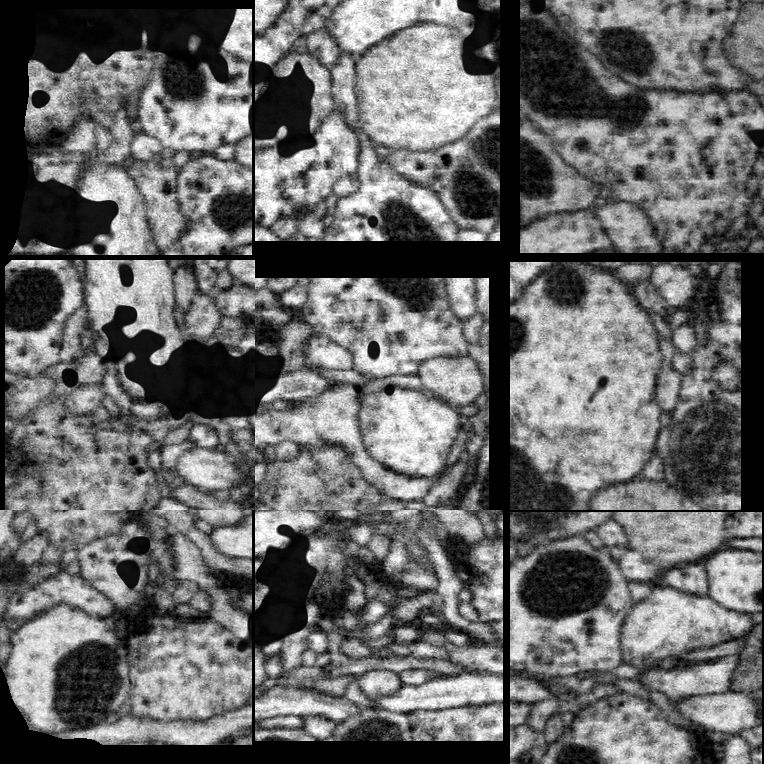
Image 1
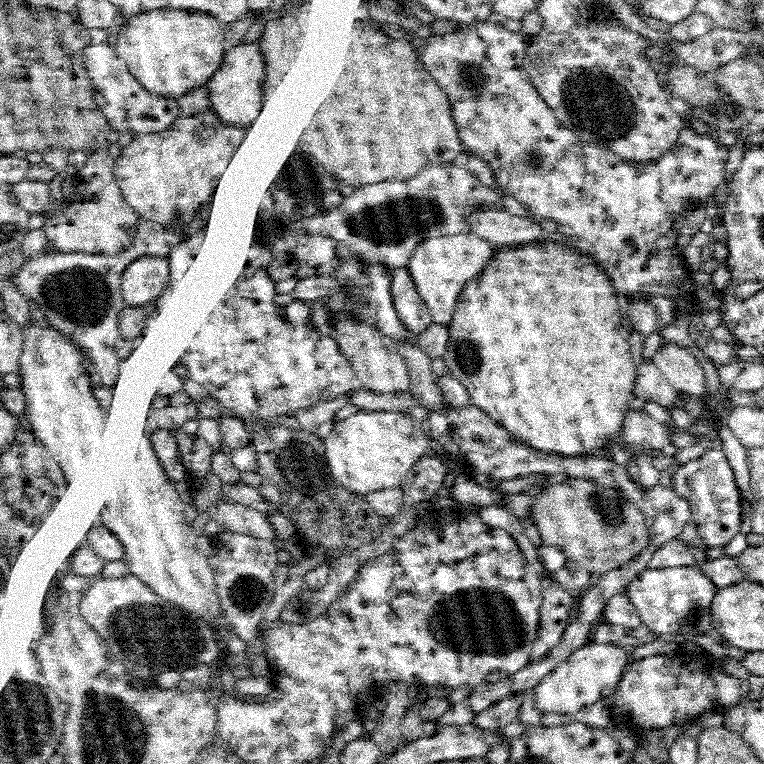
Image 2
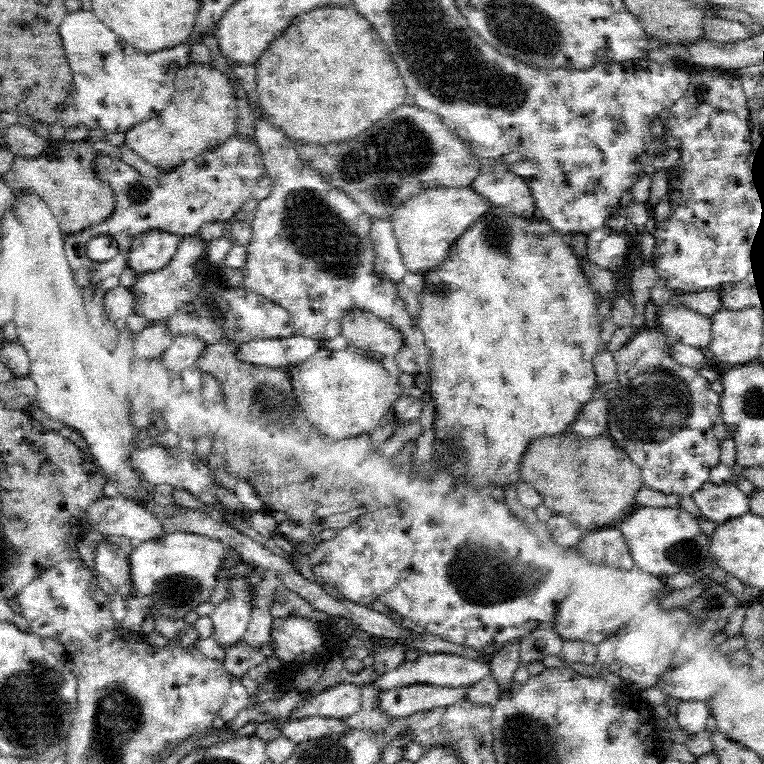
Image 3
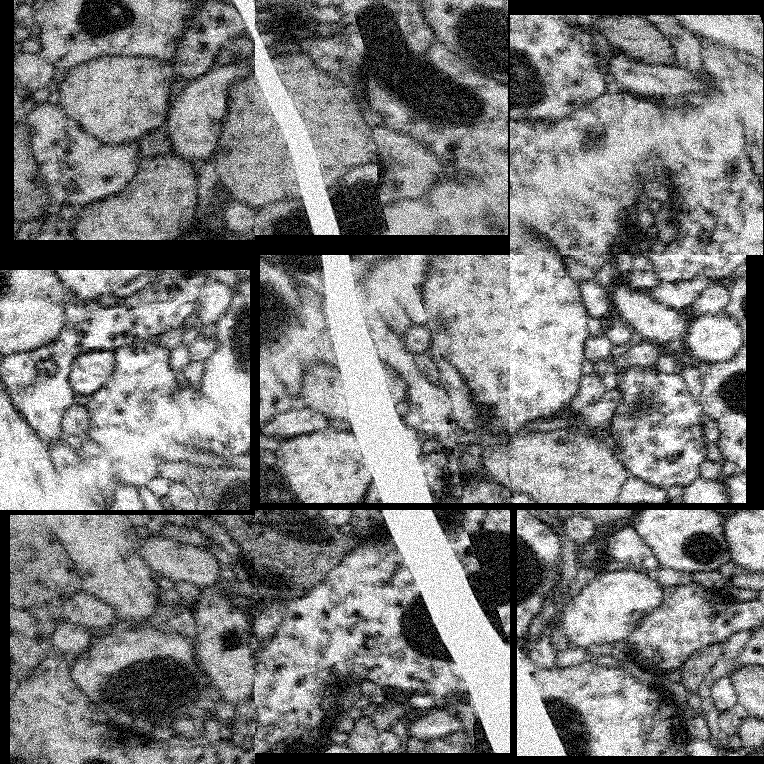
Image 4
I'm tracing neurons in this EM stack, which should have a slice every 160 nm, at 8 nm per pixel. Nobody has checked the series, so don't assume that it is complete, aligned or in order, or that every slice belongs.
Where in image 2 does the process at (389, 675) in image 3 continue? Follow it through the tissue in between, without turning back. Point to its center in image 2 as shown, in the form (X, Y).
(505, 712)

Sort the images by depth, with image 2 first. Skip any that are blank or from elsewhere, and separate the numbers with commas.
2, 4, 3, 1

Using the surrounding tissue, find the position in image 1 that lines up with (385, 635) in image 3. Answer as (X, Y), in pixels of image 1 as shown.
(433, 626)

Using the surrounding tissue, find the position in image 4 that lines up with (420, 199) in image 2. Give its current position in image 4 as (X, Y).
(349, 204)

